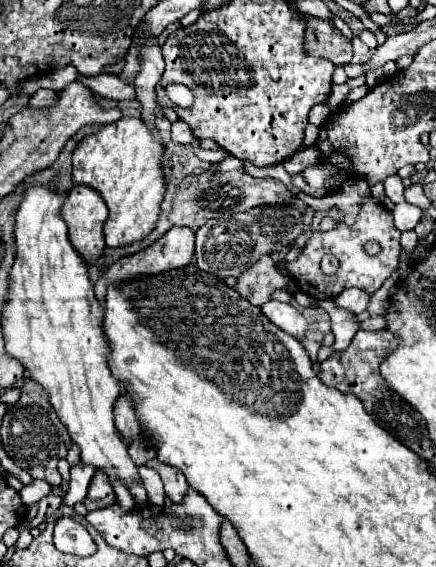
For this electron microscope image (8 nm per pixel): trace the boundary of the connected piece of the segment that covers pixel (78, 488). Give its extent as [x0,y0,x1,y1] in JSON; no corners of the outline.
[63,465,95,501]

